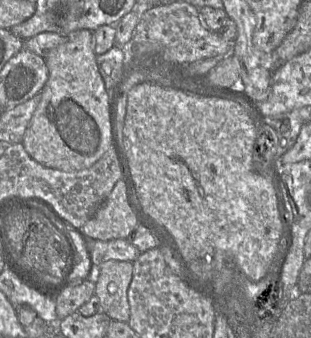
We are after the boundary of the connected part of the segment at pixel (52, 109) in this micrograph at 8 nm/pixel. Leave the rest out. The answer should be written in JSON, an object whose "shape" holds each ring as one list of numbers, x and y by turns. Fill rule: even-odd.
{"shape":[[78,30,46,55,49,77,27,126,22,144,41,165,60,171,79,171,96,163,114,146,109,120,109,95,98,70,93,32]]}

